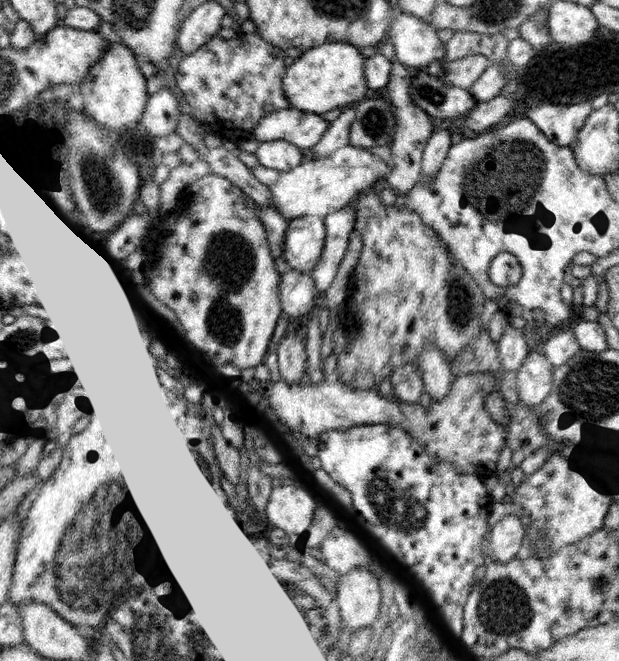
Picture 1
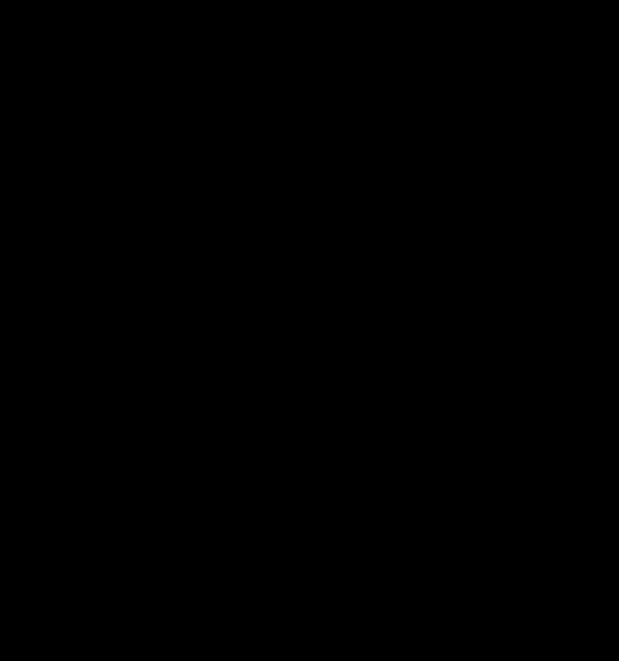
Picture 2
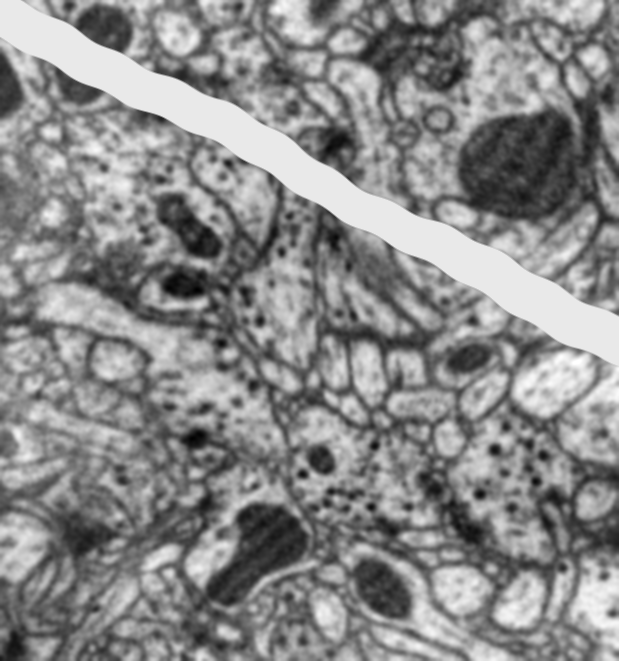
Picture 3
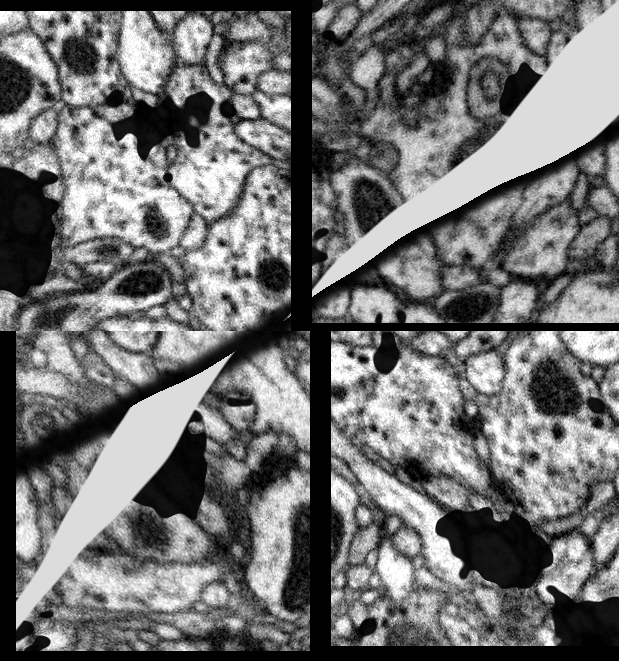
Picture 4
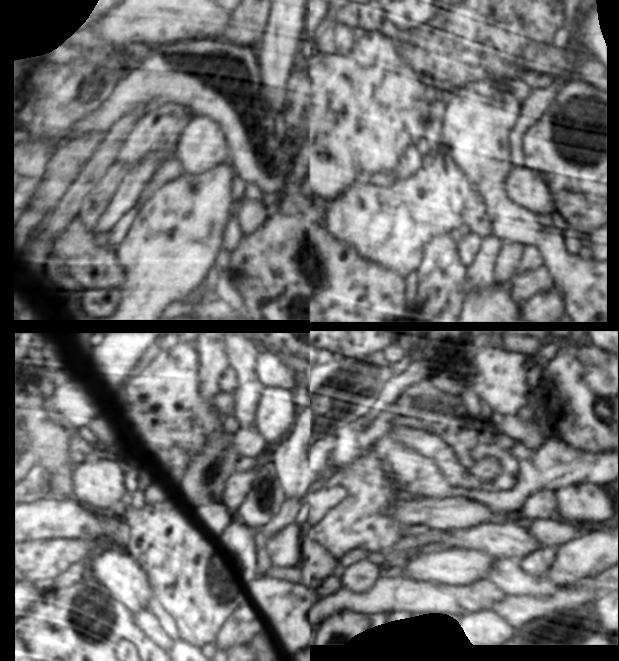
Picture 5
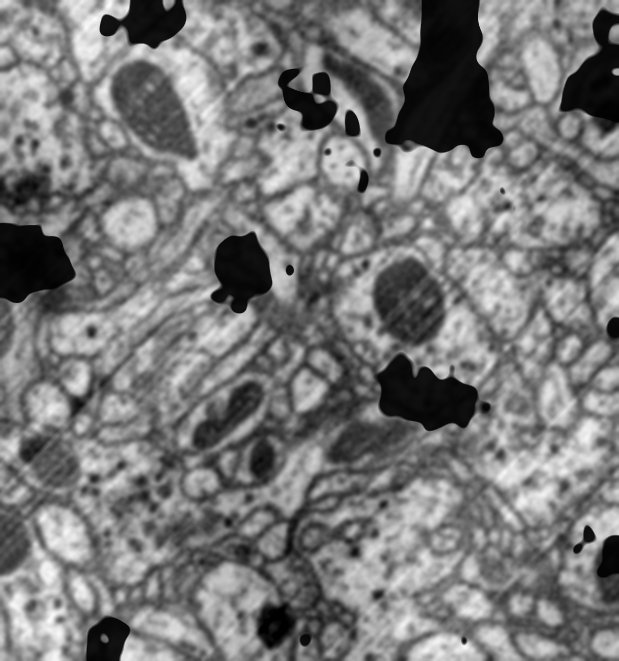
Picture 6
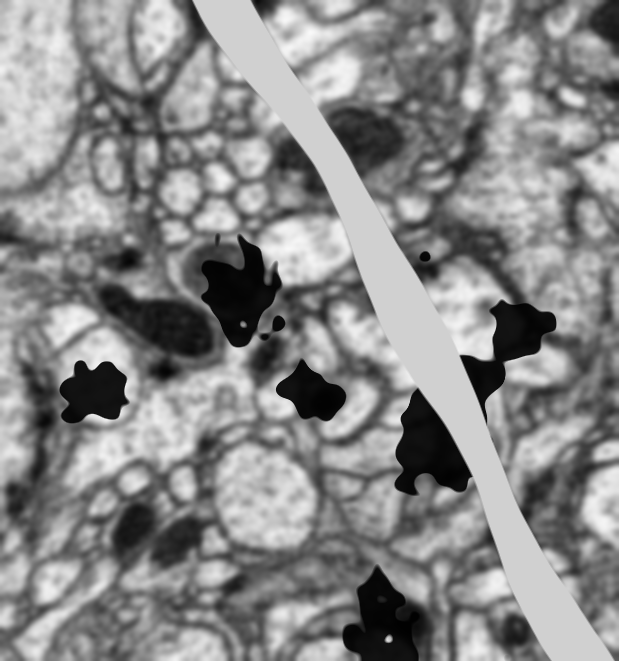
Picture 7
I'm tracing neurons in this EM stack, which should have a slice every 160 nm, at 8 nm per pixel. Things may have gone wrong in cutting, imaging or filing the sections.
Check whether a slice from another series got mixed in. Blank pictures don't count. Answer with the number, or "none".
7

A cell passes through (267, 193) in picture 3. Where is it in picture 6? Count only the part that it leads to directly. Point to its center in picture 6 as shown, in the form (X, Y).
(504, 301)

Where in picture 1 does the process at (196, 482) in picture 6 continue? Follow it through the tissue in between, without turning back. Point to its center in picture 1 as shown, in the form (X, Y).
(280, 154)

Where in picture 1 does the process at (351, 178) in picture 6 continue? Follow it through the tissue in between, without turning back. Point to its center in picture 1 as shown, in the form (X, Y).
(290, 505)

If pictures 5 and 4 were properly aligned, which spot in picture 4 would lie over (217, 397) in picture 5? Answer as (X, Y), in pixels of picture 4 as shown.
(364, 344)

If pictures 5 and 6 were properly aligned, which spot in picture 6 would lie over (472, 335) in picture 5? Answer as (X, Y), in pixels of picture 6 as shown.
(522, 434)

